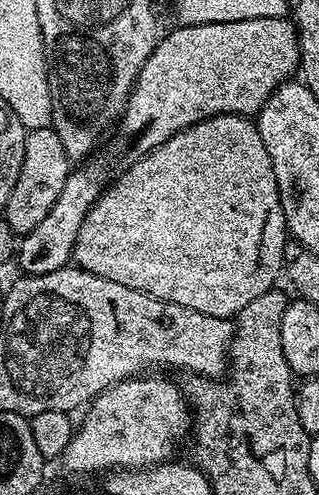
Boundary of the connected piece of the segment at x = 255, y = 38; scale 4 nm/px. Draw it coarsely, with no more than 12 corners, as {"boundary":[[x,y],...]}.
{"boundary":[[287,16],[175,26],[111,145],[72,167],[18,241],[68,267],[108,184],[182,128],[254,117],[299,68]]}

